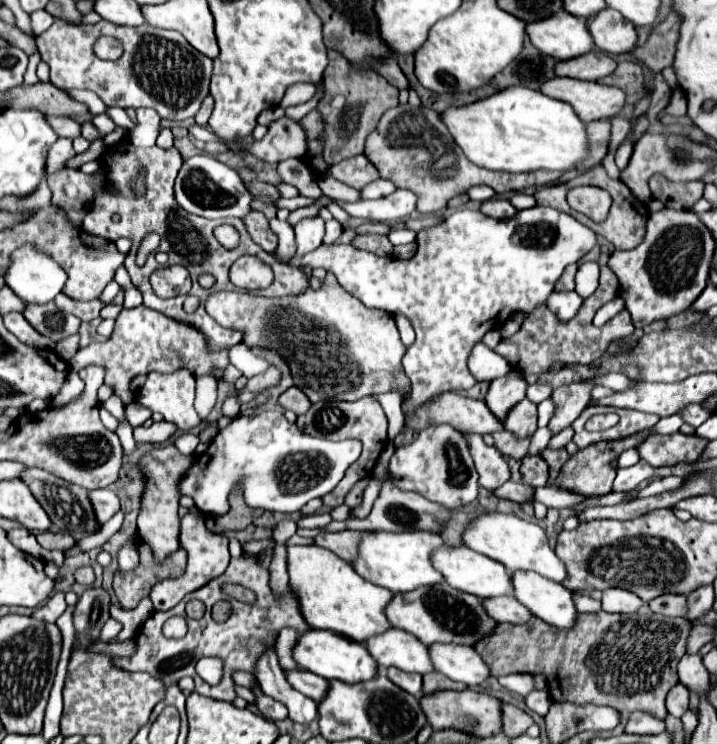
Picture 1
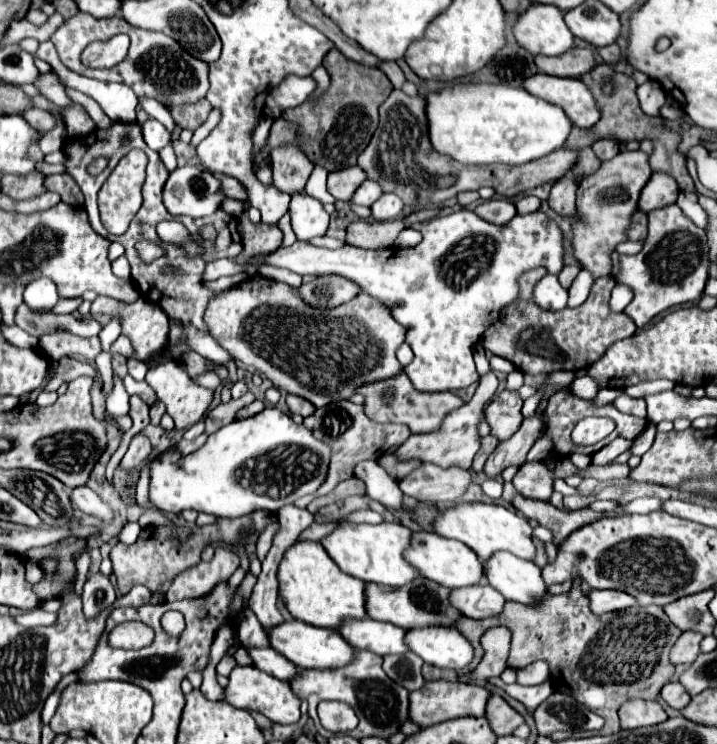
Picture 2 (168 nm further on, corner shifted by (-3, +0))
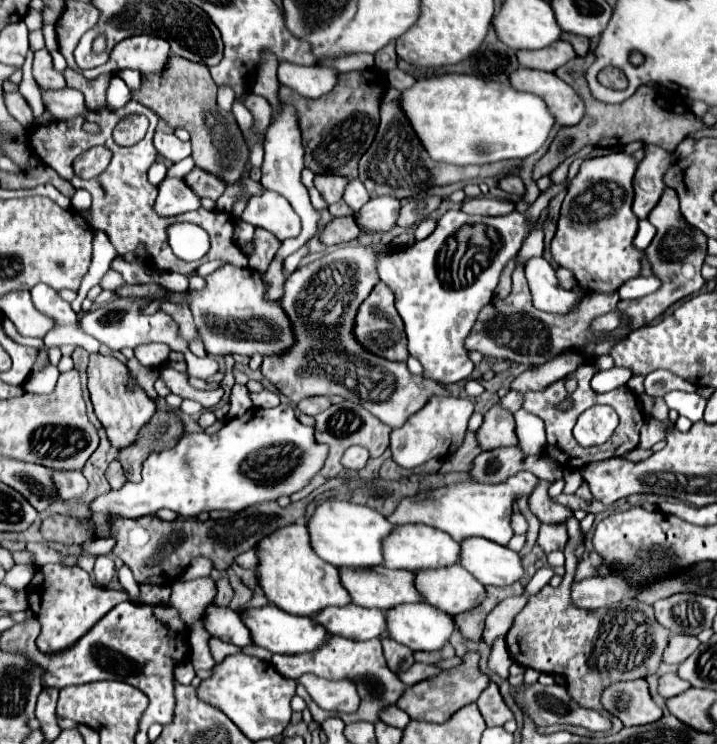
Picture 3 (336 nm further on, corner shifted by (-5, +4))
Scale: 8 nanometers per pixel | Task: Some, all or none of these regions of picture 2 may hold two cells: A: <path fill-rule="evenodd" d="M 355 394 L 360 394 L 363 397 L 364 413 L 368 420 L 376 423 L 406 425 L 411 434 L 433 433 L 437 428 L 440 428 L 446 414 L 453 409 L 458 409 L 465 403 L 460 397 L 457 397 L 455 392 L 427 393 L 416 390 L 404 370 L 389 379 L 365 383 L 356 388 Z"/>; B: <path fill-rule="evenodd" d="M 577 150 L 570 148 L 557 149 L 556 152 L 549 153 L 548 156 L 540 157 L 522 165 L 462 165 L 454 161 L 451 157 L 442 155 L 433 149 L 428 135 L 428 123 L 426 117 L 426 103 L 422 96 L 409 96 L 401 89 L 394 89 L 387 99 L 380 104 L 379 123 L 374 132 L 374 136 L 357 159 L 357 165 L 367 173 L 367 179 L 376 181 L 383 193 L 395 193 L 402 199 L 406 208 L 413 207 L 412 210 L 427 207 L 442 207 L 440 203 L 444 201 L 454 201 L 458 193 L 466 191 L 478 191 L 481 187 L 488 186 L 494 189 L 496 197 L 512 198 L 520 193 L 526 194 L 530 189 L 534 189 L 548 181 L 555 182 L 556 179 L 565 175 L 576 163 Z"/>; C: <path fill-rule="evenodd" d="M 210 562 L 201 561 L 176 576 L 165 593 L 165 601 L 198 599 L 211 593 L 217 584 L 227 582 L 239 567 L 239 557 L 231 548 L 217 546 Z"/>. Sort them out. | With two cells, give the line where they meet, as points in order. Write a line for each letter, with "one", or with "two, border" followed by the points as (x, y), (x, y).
A: one
B: one
C: one

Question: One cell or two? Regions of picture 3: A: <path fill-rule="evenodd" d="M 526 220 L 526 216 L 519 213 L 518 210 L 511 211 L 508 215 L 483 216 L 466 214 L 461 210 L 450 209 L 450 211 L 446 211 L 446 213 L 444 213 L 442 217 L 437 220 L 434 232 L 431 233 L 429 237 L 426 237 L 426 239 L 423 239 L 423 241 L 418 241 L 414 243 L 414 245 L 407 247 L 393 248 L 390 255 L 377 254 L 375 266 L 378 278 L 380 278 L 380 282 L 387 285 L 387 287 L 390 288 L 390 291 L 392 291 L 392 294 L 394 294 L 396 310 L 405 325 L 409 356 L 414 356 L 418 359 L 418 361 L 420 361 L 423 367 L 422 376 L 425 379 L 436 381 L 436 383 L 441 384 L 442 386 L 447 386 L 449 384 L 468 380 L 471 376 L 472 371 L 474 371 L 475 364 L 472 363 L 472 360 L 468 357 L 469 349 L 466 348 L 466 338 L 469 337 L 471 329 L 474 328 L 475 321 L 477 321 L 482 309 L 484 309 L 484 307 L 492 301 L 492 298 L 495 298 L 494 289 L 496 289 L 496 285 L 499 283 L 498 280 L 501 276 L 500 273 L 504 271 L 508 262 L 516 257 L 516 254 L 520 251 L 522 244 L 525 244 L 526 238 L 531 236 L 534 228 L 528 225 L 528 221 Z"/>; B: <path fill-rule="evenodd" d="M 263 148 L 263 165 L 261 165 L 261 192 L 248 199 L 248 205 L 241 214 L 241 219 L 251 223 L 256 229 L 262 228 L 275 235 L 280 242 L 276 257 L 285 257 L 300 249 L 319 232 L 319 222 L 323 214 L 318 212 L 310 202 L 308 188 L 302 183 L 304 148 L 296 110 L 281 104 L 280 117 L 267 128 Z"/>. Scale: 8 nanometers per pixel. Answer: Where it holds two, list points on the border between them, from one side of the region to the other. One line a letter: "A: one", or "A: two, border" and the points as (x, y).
A: one
B: two, border (262, 187), (272, 188), (279, 192), (289, 202), (299, 219), (299, 232), (280, 243)

